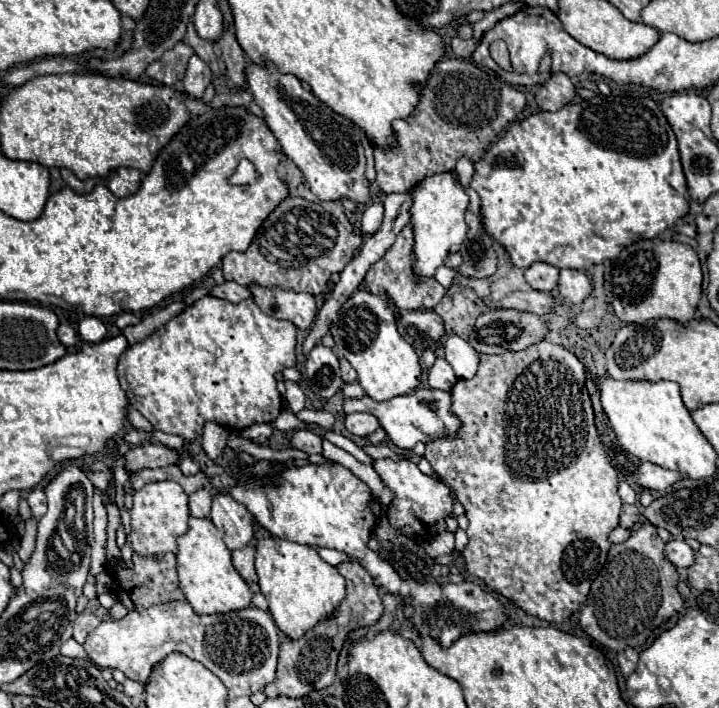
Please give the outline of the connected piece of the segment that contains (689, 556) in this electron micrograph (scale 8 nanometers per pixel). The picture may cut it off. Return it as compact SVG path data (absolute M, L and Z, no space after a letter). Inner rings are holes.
M674 540L666 544L666 558L676 568L688 568L694 564L694 550L684 540Z

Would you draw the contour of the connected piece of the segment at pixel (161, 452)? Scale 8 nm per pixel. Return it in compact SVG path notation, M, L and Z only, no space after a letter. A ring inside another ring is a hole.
M146 442L142 446L134 446L124 454L124 470L126 472L138 472L144 468L158 468L158 466L168 466L176 464L178 452L170 450L162 444Z

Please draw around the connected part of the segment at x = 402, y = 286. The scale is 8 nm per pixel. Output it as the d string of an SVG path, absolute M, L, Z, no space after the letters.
M406 226L394 246L374 264L370 266L370 270L366 272L366 286L372 294L388 294L392 304L398 308L398 310L416 310L416 308L434 308L440 298L444 296L444 288L436 282L436 278L428 278L426 282L418 282L414 272L412 272L412 234L410 234L410 226Z

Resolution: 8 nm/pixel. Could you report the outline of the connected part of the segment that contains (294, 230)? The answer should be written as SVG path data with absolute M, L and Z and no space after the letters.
M284 198L262 222L246 252L228 252L222 260L226 280L248 286L252 280L262 286L282 286L308 294L324 294L332 274L340 274L362 246L362 236L348 232L338 218L320 204L304 198Z

